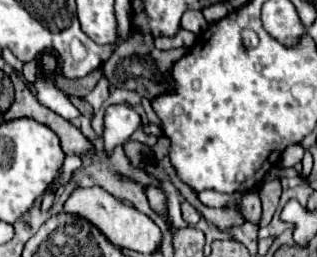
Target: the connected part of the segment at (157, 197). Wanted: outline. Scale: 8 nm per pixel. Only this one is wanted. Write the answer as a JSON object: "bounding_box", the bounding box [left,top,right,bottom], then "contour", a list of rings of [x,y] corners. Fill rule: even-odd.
{"bounding_box":[147,187,165,213],"contour":[[[149,187],[147,189],[147,197],[149,197],[149,203],[151,203],[151,207],[155,211],[165,213],[165,193],[159,187]]]}

